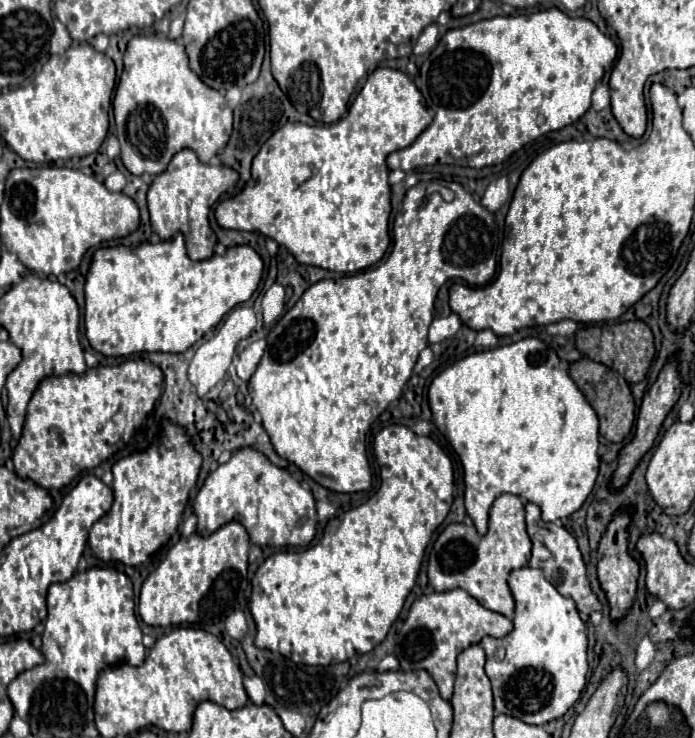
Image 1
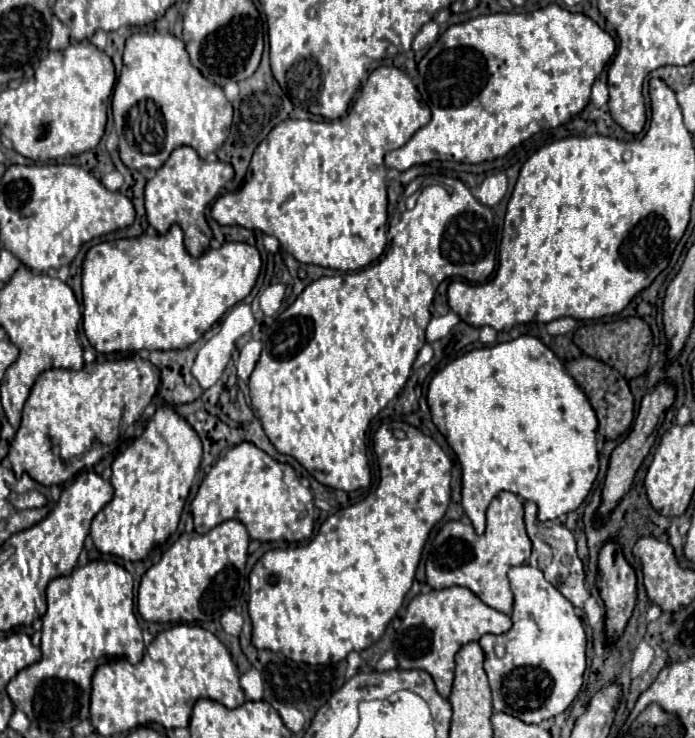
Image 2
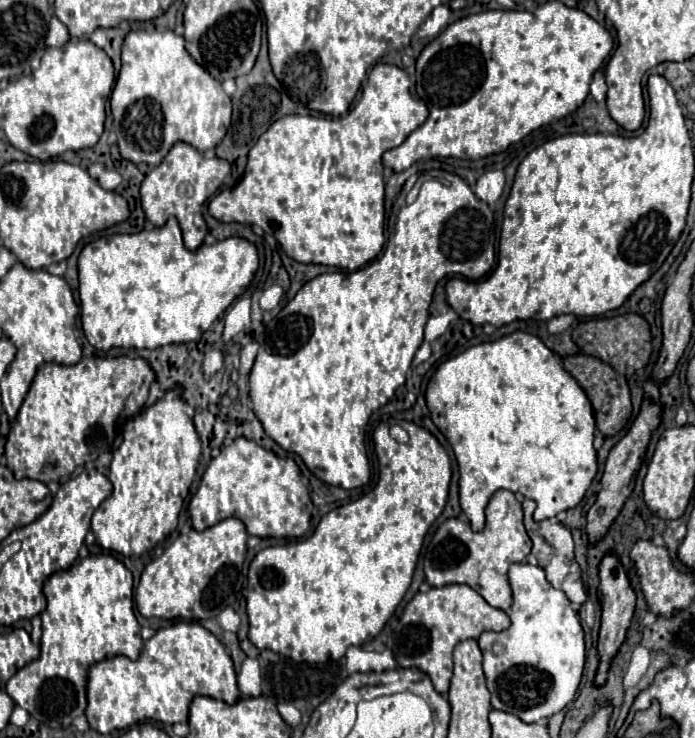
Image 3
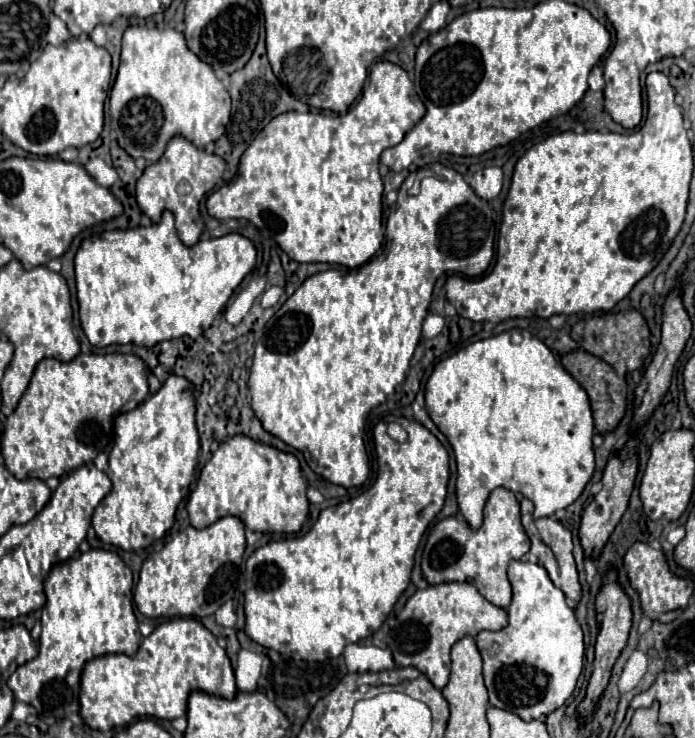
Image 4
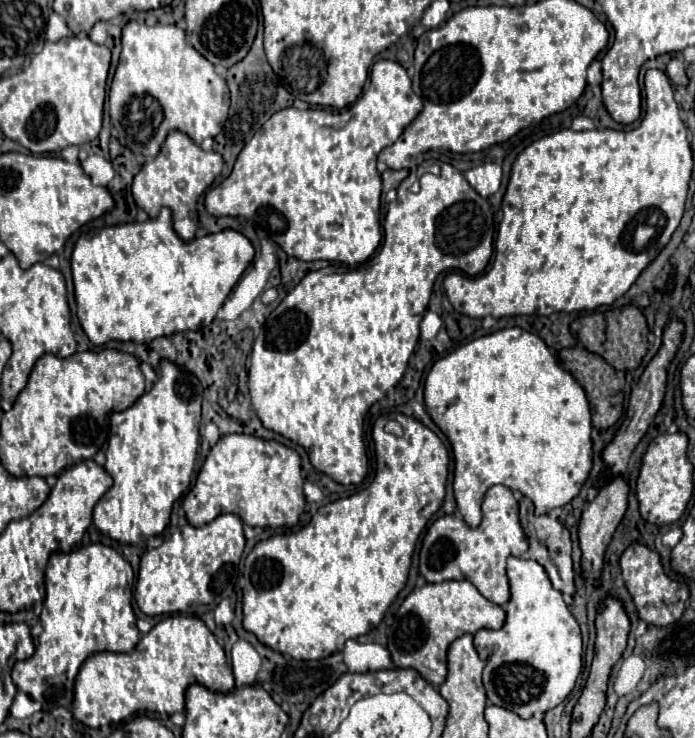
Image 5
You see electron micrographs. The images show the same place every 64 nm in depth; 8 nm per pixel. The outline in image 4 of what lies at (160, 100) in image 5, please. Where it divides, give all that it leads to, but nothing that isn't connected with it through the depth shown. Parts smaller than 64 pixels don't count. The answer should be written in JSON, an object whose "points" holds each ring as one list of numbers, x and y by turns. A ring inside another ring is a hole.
{"points":[[128,26,122,38,120,68,110,92,110,116,118,132,118,144,132,158,146,158,148,162,156,162,164,154,172,136,184,136,198,148,218,140,230,122,230,94,216,78,212,68,208,68,208,64,204,64,186,46,182,32,174,28]]}

